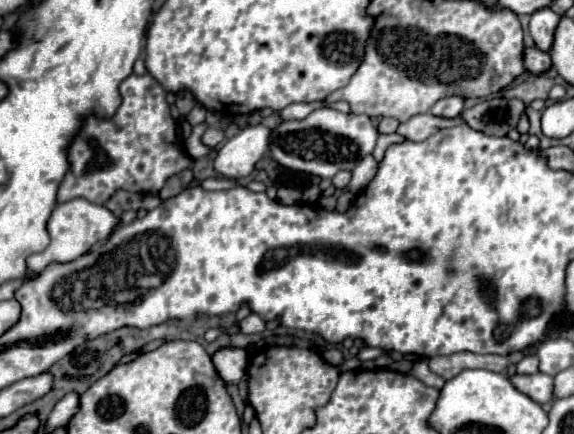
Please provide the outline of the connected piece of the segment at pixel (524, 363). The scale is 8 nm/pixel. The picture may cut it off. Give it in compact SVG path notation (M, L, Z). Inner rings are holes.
M524 356L516 364L516 372L518 374L534 374L534 372L538 372L538 358L536 356Z

